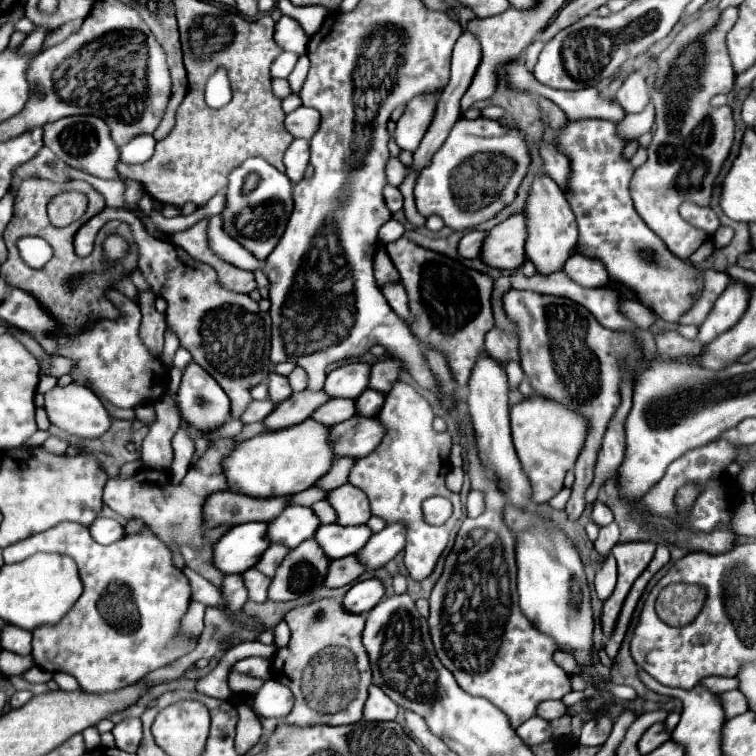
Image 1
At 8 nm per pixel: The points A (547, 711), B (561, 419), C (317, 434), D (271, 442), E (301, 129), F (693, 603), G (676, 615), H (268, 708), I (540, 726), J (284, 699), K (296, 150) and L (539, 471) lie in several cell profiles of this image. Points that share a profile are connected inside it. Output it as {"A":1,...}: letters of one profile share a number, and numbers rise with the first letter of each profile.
{"A":1,"B":2,"C":3,"D":3,"E":4,"F":5,"G":5,"H":6,"I":7,"J":6,"K":8,"L":2}

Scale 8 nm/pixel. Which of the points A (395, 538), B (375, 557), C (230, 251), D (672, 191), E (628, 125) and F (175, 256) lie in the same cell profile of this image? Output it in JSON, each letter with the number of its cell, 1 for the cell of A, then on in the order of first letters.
{"A":1,"B":1,"C":2,"D":3,"E":4,"F":5}

